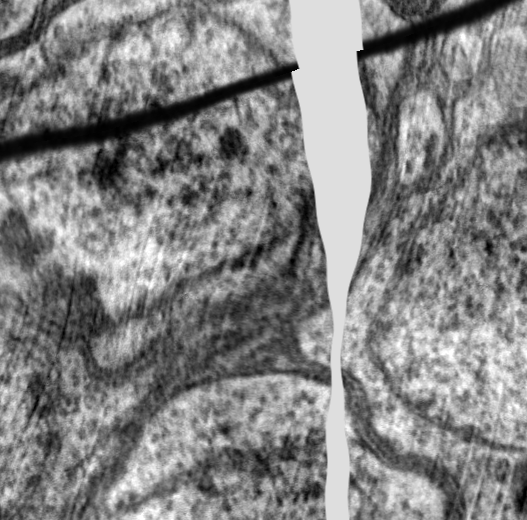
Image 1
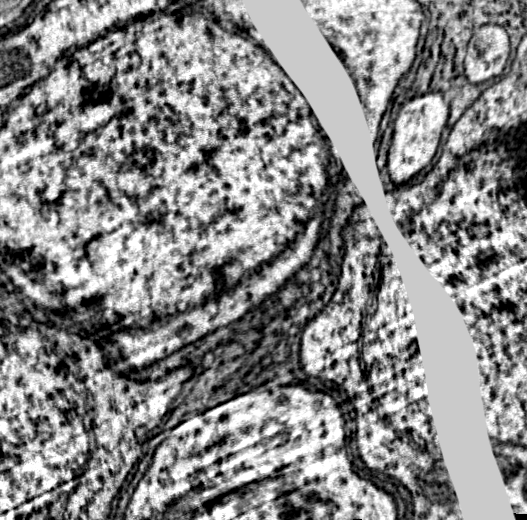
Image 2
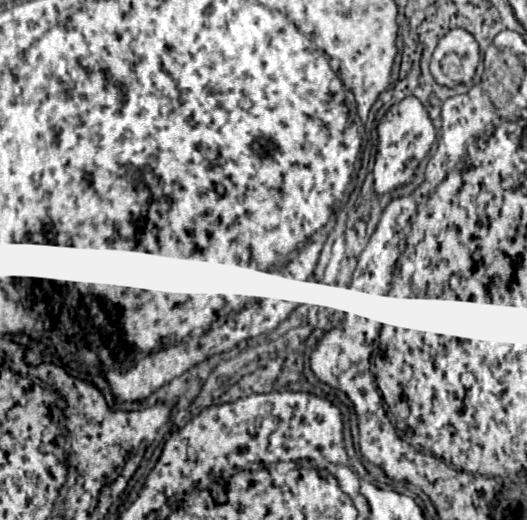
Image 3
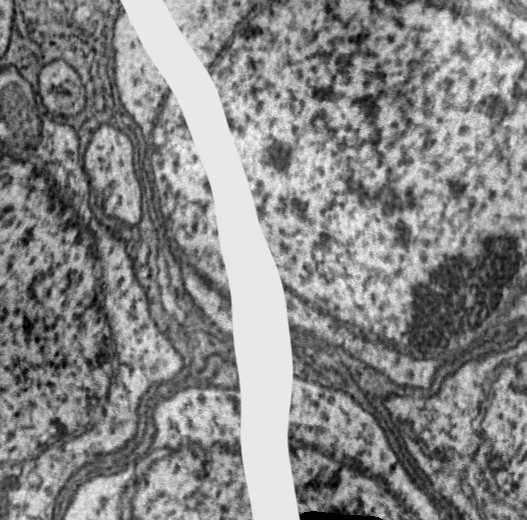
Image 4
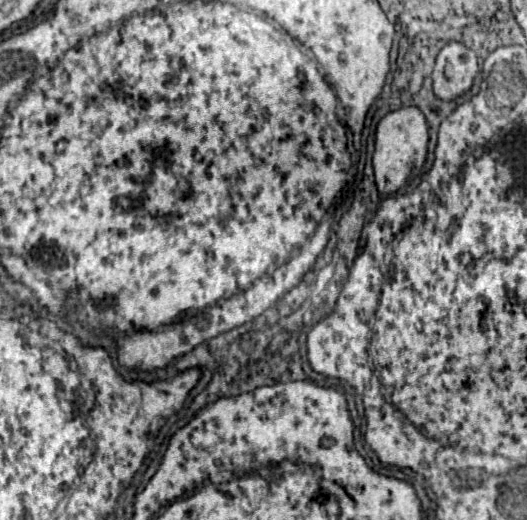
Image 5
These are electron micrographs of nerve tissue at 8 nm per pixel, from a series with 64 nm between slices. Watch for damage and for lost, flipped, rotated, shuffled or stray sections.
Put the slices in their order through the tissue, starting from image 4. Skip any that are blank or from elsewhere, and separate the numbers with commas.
4, 3, 1, 5, 2

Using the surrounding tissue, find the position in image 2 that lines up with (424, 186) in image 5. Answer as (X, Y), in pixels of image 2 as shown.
(432, 183)

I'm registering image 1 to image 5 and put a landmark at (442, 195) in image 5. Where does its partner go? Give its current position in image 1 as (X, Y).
(460, 178)

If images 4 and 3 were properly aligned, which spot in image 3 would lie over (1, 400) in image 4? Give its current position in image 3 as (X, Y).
(491, 410)

